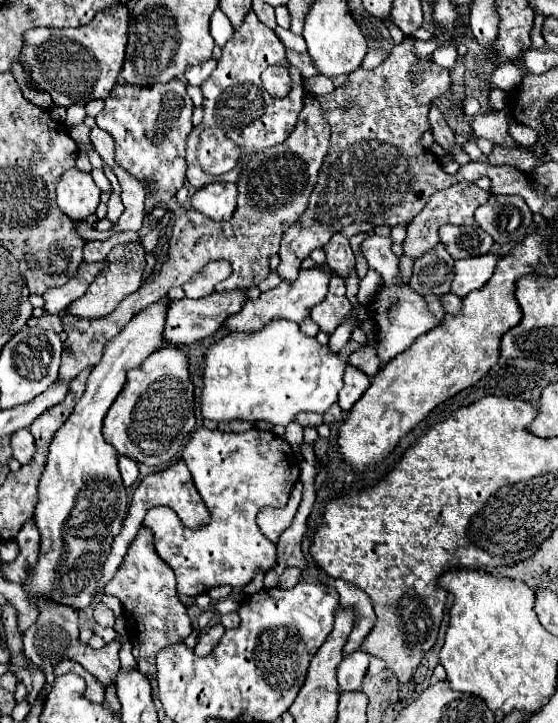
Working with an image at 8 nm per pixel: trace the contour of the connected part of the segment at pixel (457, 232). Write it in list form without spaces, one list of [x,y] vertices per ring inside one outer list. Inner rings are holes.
[[[441,225],[439,237],[441,237],[441,243],[445,245],[445,249],[455,259],[485,255],[493,245],[493,239],[477,225],[469,225],[469,227]]]

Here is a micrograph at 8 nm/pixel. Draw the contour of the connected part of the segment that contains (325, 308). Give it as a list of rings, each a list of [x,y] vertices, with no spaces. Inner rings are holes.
[[[331,277],[327,297],[311,311],[311,319],[319,325],[321,331],[333,333],[335,327],[345,321],[351,311],[351,303],[345,297],[345,283],[341,277]]]

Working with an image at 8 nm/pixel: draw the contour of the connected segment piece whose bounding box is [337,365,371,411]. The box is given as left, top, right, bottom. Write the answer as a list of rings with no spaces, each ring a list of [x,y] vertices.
[[[347,365],[345,375],[343,375],[343,383],[345,387],[339,391],[339,407],[343,411],[349,411],[353,407],[353,403],[367,391],[367,387],[371,385],[371,377],[367,377],[363,371],[359,371],[353,365]]]

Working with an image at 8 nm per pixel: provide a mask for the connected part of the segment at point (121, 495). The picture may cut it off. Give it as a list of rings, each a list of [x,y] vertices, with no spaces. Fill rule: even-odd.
[[[163,297],[139,311],[125,329],[109,341],[103,359],[93,367],[87,389],[69,419],[55,433],[47,465],[39,481],[39,501],[33,513],[41,535],[39,561],[23,581],[23,591],[39,609],[37,601],[53,601],[73,609],[85,609],[95,599],[103,563],[109,557],[113,539],[127,517],[127,493],[117,469],[117,451],[103,437],[103,419],[125,385],[125,373],[159,349],[169,299]]]

